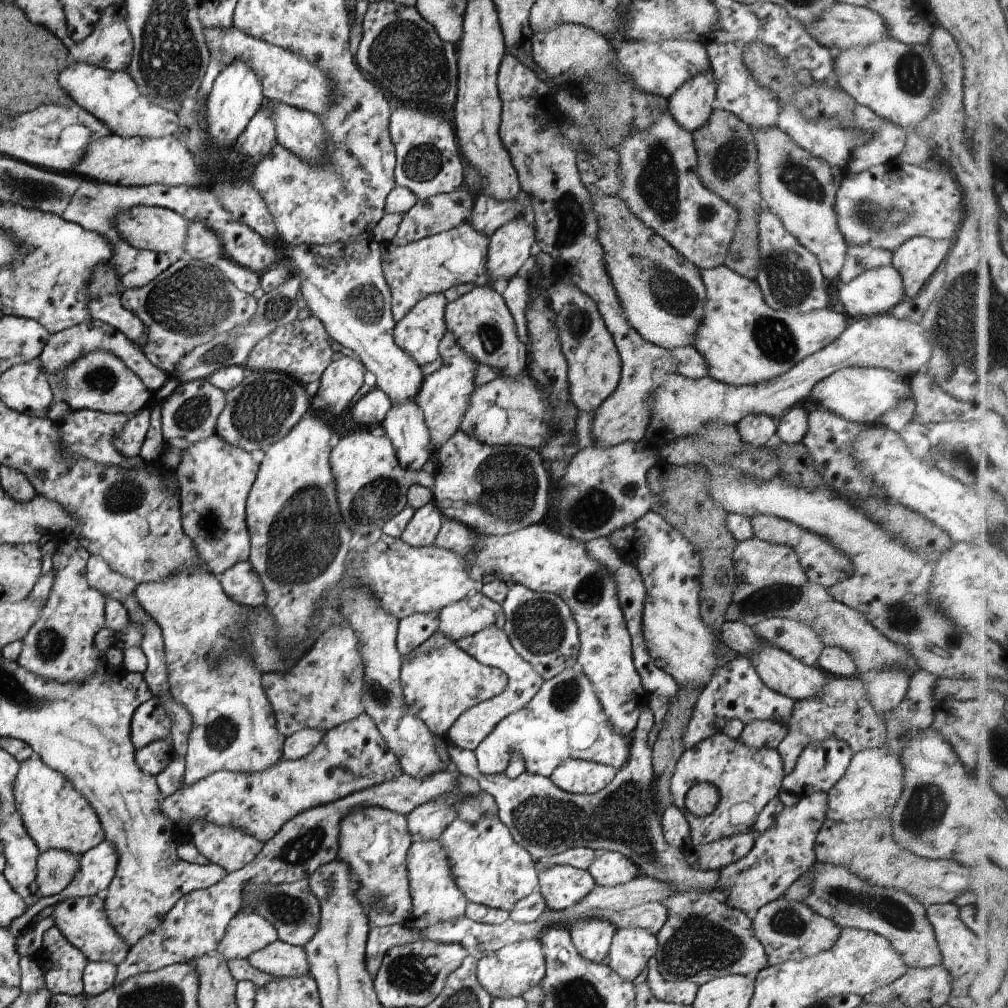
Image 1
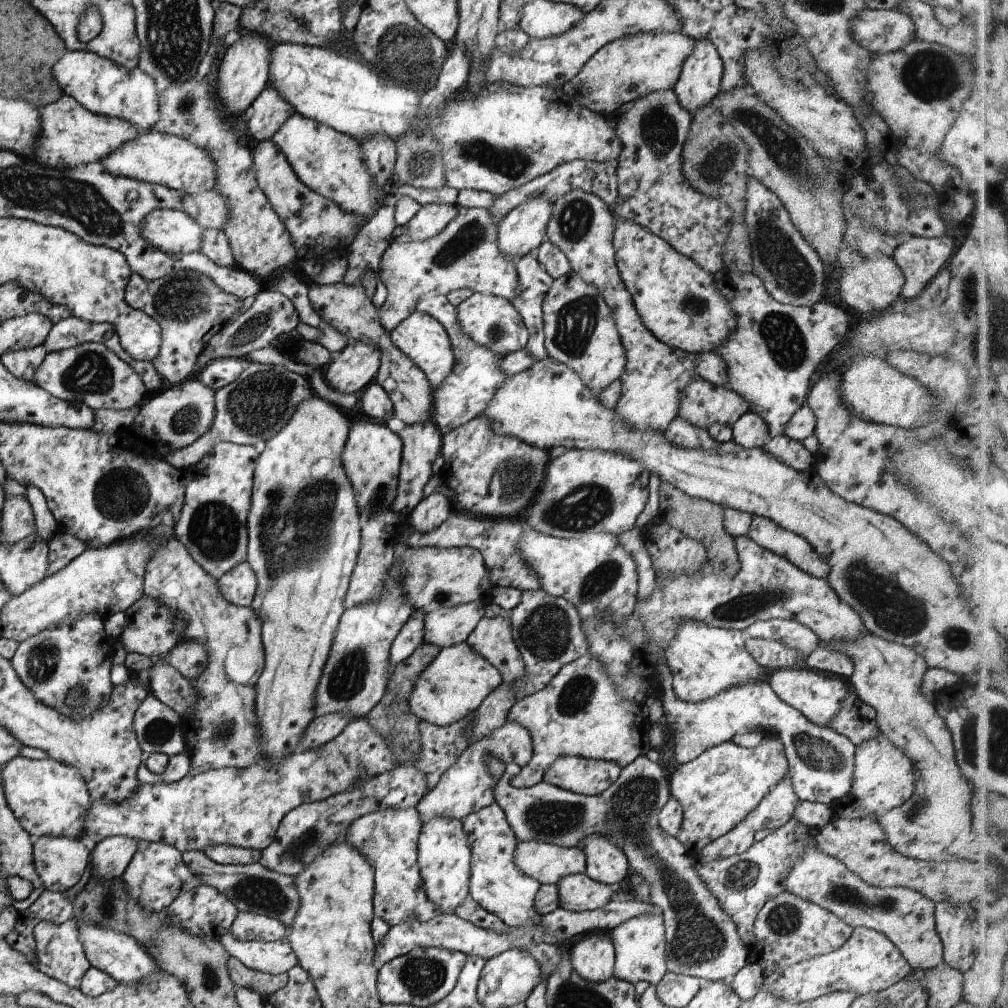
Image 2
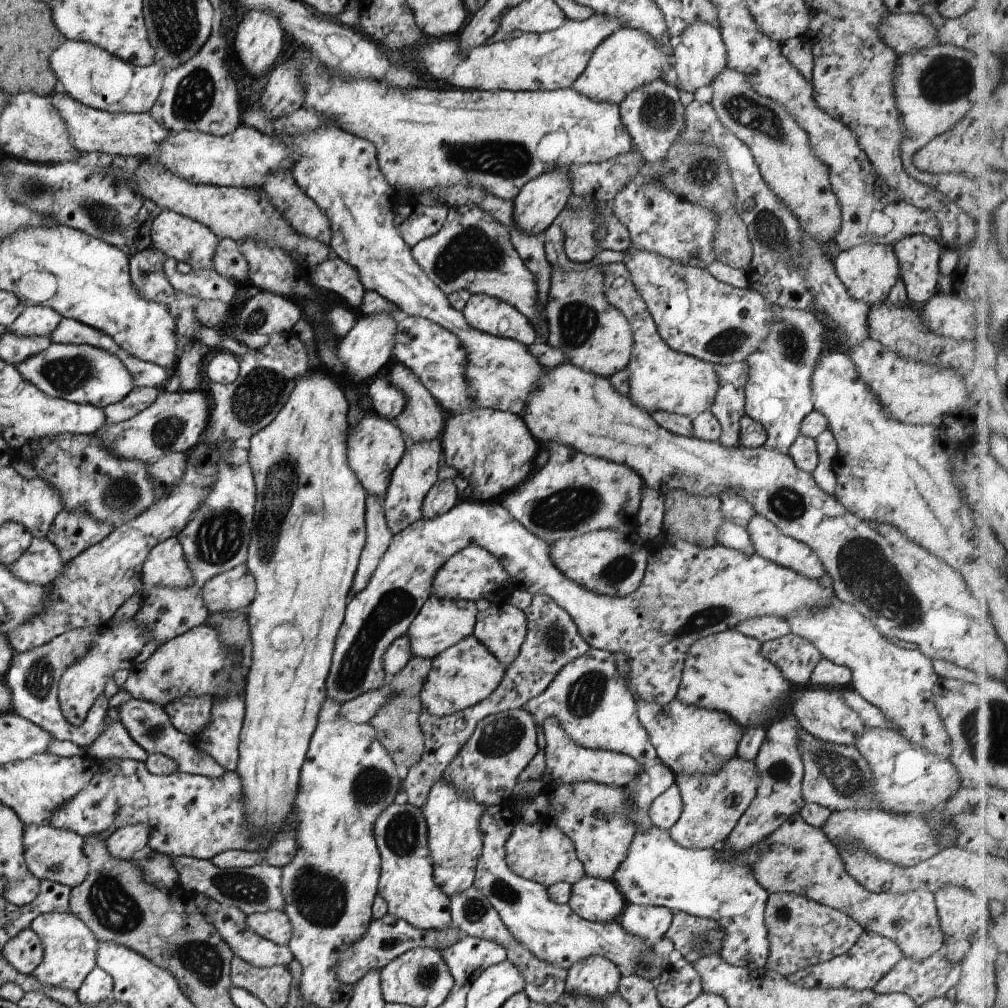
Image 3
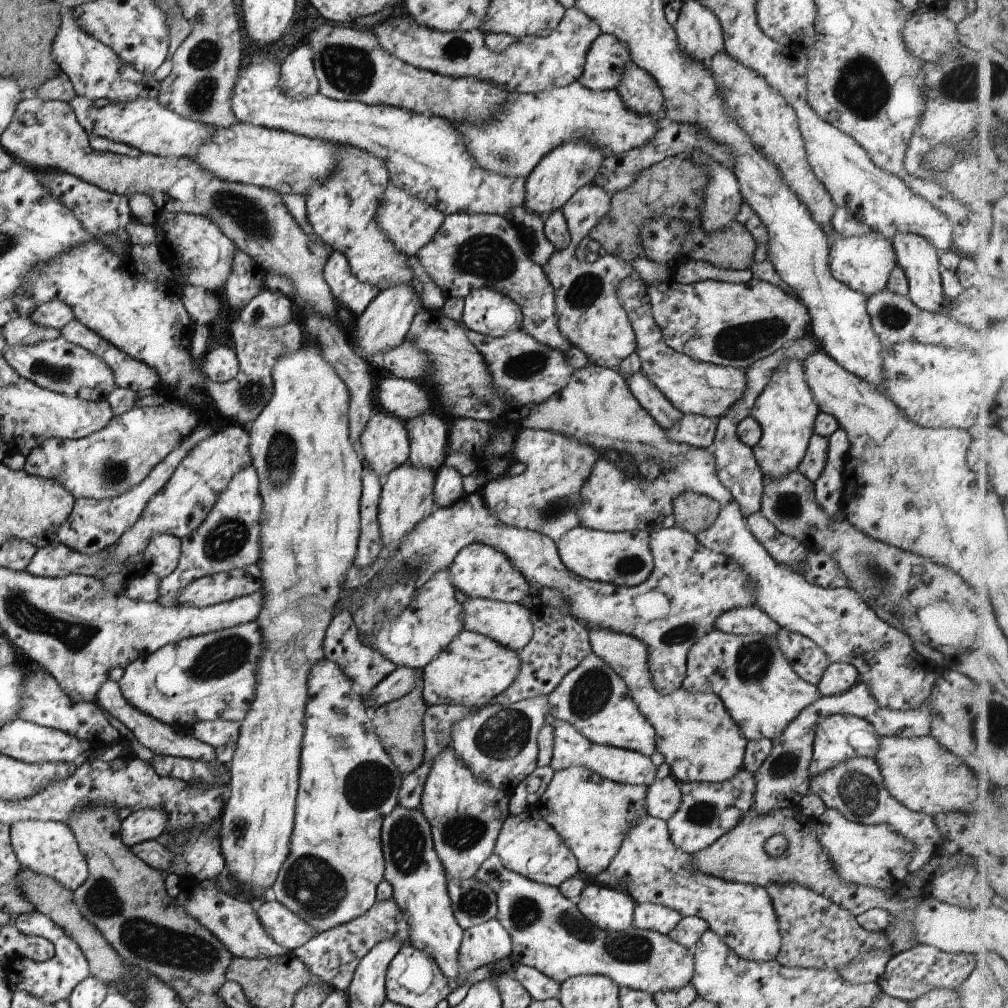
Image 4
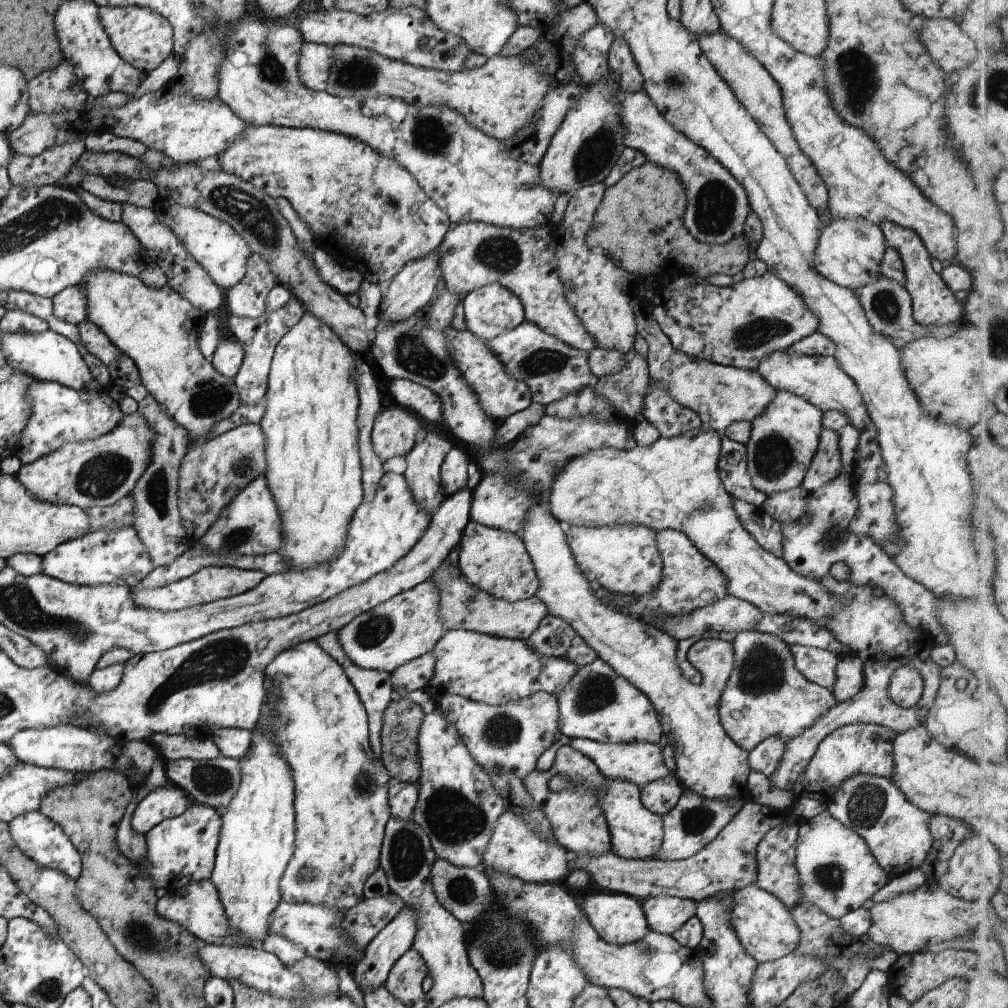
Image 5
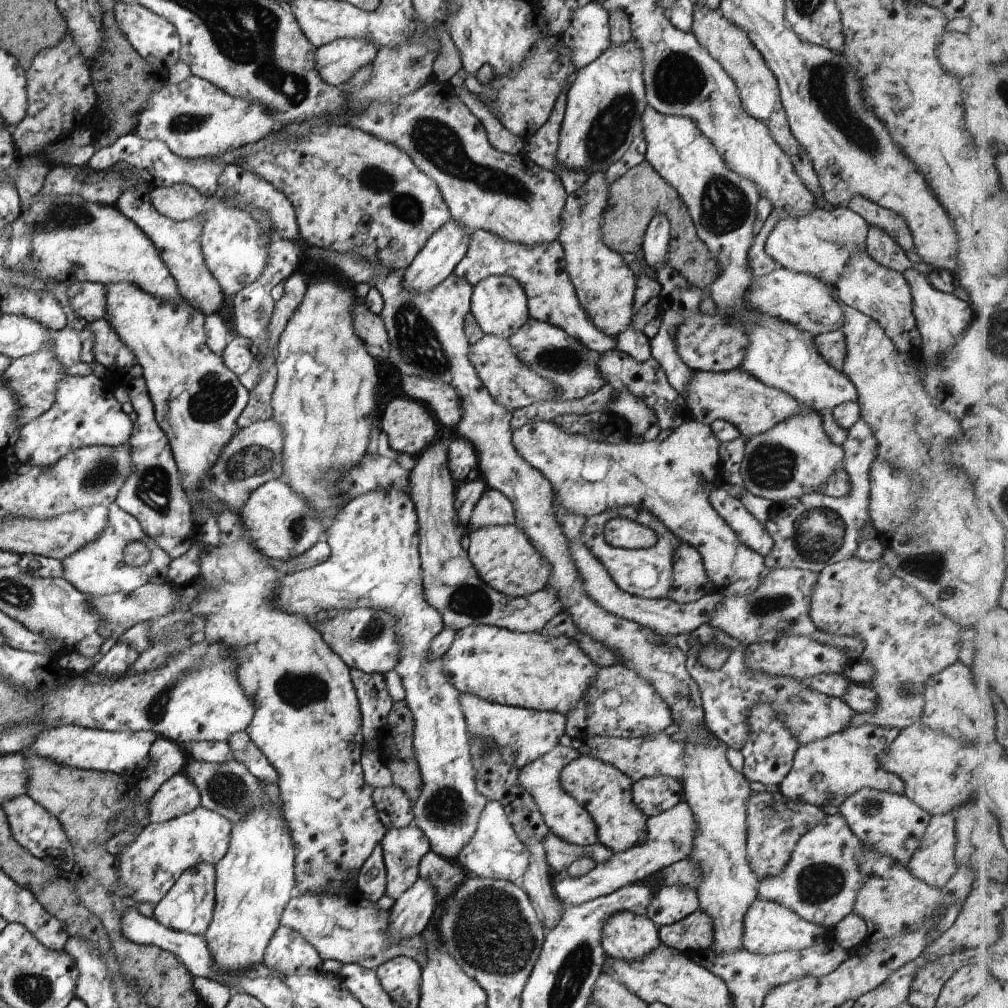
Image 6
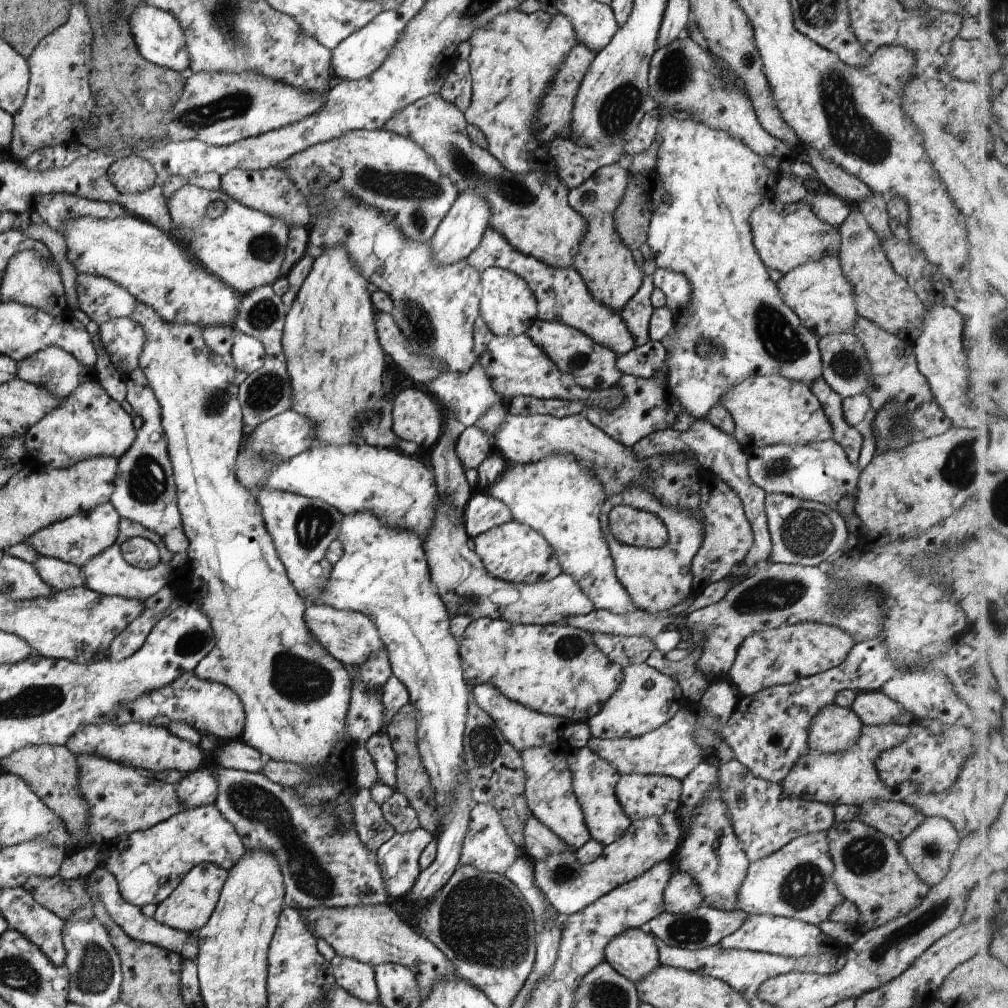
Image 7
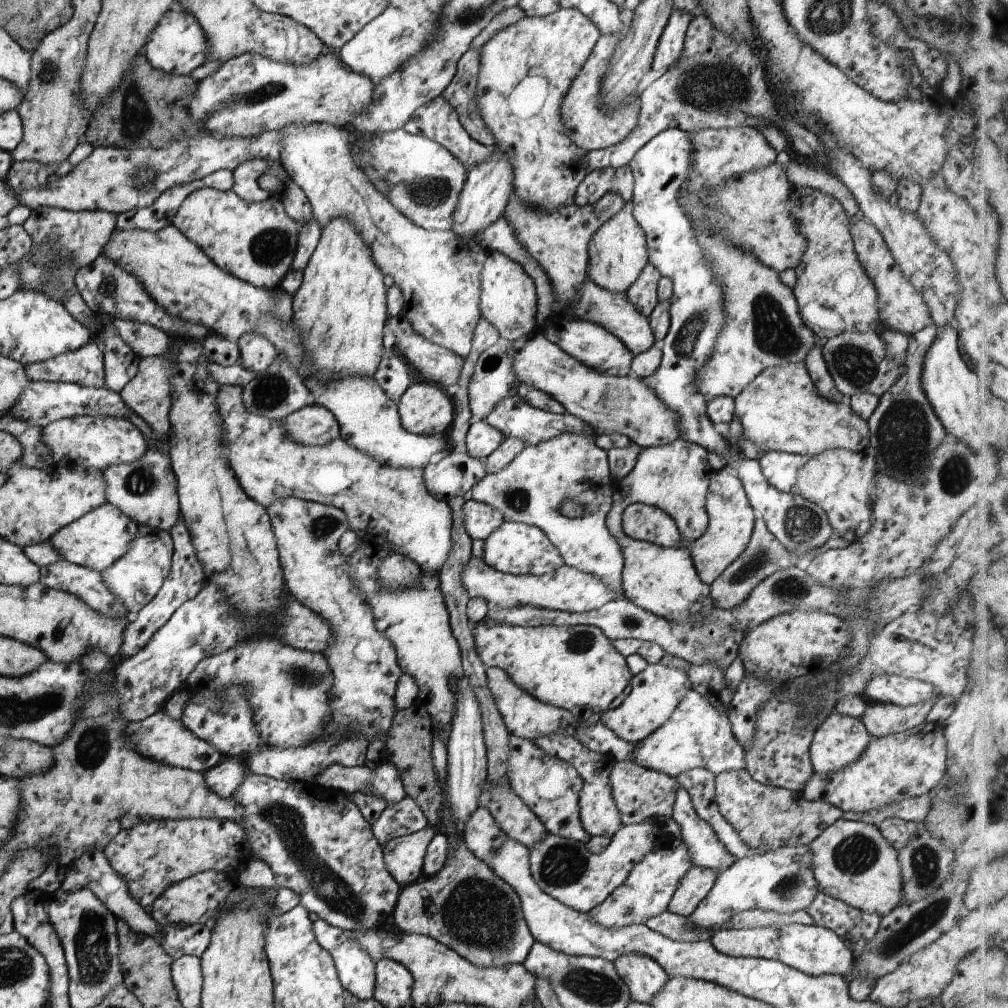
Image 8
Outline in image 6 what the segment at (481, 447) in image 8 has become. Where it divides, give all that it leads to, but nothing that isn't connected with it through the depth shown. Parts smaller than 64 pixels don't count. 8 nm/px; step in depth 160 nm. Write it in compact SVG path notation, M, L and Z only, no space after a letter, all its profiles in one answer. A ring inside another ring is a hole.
M462 437L447 446L447 465L454 482L459 485L468 480L472 468L478 468L478 457L473 444Z

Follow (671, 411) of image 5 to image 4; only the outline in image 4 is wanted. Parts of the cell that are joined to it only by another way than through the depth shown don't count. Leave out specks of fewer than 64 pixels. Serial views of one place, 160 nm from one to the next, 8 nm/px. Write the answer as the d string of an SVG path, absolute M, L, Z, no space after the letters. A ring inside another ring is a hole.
M683 414L678 425L666 430L673 441L706 449L711 448L715 441L717 420L704 415Z

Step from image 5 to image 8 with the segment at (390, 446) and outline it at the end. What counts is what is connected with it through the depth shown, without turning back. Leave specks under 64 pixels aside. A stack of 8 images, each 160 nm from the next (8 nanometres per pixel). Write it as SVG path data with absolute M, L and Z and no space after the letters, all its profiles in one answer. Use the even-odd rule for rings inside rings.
M412 383L398 402L402 427L411 434L443 435L454 421L453 401L445 389L435 383Z

